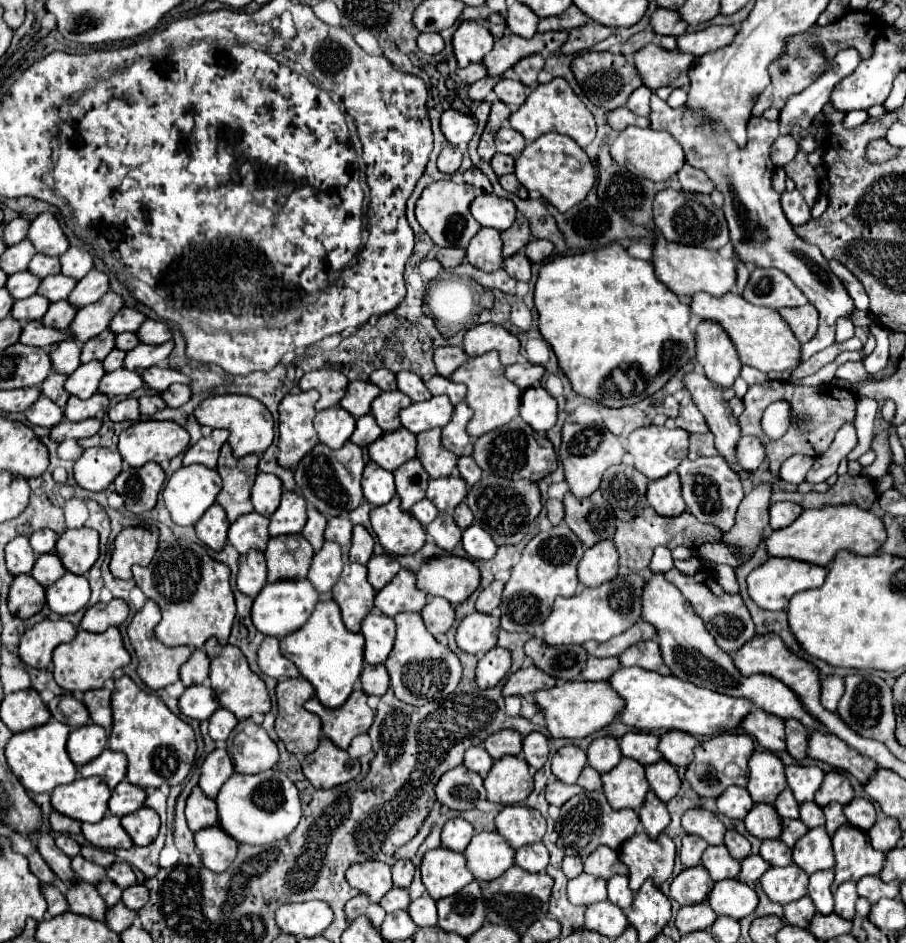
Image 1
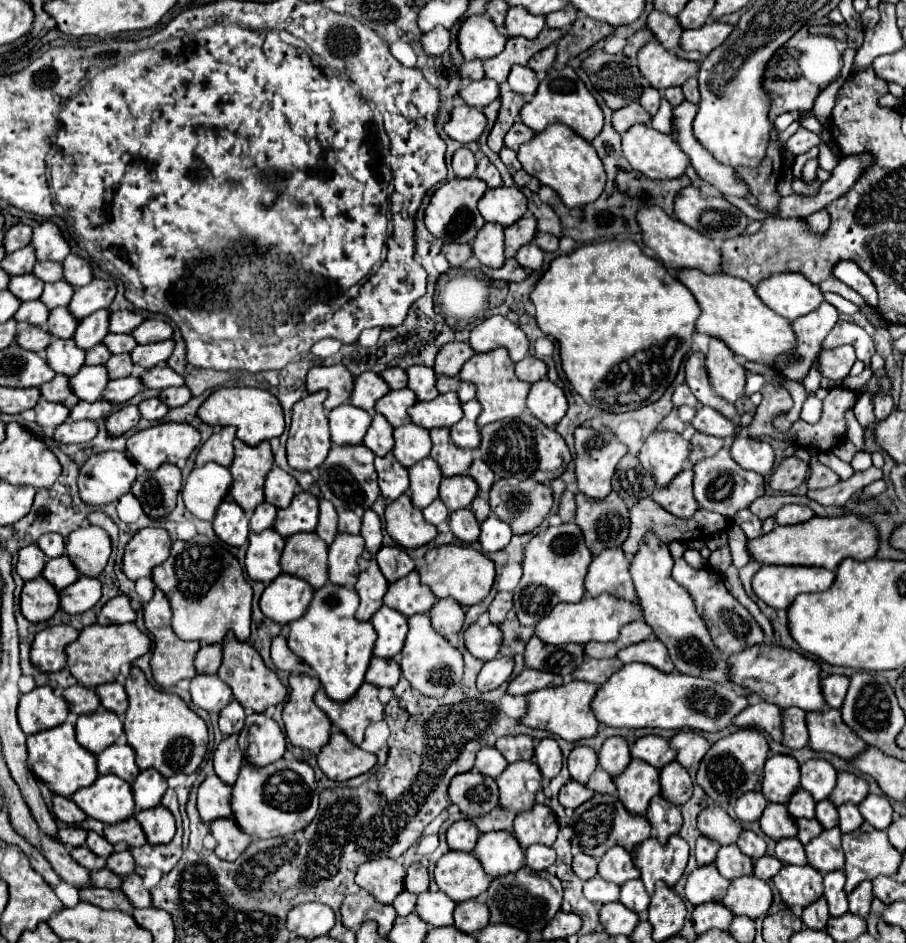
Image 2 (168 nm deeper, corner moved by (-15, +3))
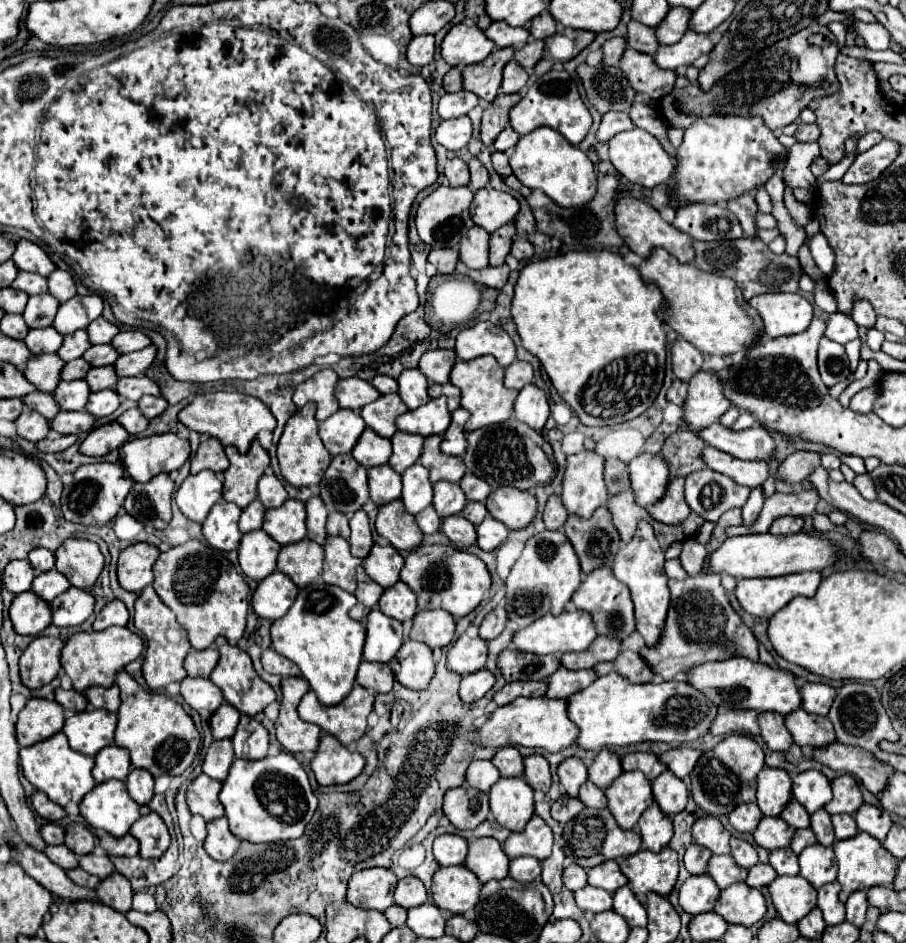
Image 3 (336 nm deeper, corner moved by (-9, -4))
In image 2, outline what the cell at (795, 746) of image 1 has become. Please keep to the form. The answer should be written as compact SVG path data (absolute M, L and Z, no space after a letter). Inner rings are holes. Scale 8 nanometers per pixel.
M786 708L782 712L782 724L784 724L784 746L792 750L808 746L806 712L802 708Z

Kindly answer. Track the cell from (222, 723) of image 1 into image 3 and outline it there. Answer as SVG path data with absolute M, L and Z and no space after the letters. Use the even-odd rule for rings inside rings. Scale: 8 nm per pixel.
M222 703L218 707L218 711L214 711L214 715L210 717L210 729L212 729L212 737L214 739L230 739L236 731L240 713L230 707L230 703Z

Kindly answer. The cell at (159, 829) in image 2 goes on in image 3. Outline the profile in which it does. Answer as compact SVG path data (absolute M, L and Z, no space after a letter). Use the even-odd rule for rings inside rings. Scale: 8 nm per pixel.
M156 813L144 815L130 827L130 835L140 843L140 857L160 857L170 847L170 833L162 817Z

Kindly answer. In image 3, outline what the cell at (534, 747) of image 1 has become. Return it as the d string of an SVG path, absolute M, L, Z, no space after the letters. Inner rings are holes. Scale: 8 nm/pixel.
M542 755L526 757L524 759L524 779L532 789L540 789L546 793L552 783L548 761Z

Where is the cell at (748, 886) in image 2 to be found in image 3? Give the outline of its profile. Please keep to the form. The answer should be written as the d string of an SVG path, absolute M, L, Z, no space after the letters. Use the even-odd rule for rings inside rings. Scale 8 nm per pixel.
M734 883L720 893L714 911L728 923L752 927L766 915L766 899L758 889L746 883Z

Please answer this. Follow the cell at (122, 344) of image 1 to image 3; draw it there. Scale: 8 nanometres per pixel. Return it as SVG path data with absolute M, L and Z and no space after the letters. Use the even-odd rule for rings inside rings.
M92 345L86 355L82 355L92 367L100 367L100 365L112 365L118 359L118 353L112 345Z

